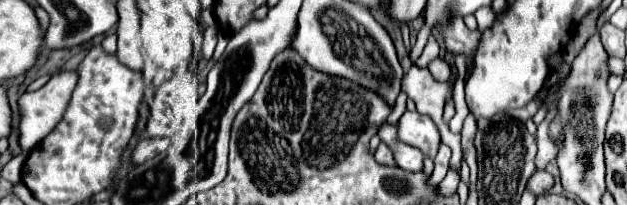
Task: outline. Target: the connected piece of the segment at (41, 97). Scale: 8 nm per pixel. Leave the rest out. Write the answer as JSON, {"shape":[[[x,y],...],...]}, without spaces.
{"shape":[[[61,71],[61,73],[53,75],[45,87],[41,87],[37,91],[27,91],[19,99],[19,107],[21,107],[19,145],[21,145],[21,149],[33,149],[55,129],[55,125],[63,117],[63,111],[67,109],[67,103],[71,101],[71,95],[77,87],[77,79],[79,79],[77,71]]]}

